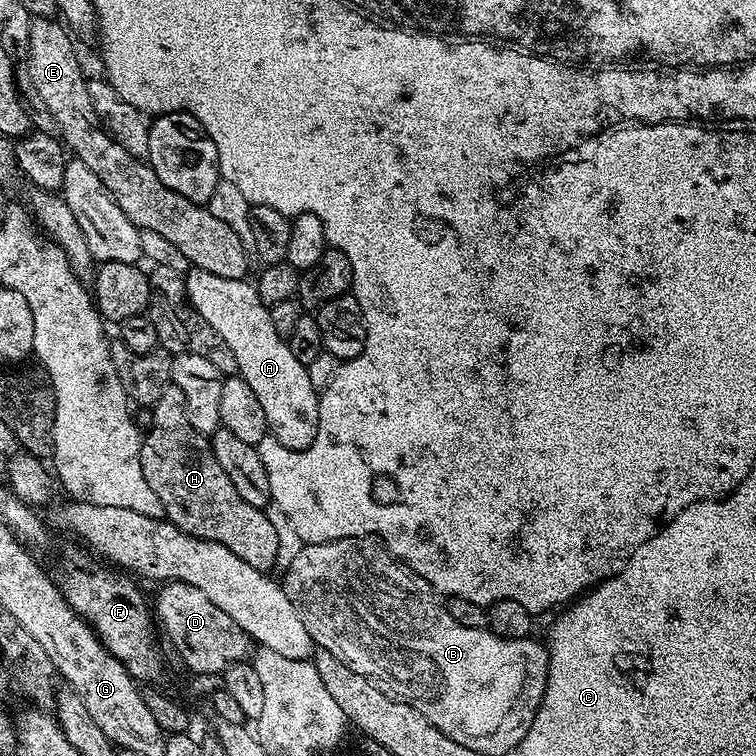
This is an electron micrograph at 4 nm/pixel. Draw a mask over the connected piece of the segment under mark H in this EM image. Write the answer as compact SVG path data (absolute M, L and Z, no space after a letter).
M168 383L158 405L160 420L153 422L152 429L140 442L142 474L150 490L158 494L164 516L186 534L226 546L226 550L238 554L238 558L250 562L250 566L273 569L278 554L274 522L265 509L250 506L250 502L245 502L238 490L234 490L234 482L226 478L226 470L222 470L218 458L214 458L209 437L190 426L185 406L182 390Z

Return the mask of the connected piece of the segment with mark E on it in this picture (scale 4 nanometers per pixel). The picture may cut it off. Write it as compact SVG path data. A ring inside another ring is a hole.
M52 16L33 18L30 22L30 46L26 53L28 65L24 72L22 68L23 79L24 76L28 79L29 90L40 99L41 106L56 123L55 131L65 149L75 159L90 166L98 182L106 186L114 202L122 206L122 214L126 214L126 218L130 218L136 228L167 238L174 247L182 250L182 254L186 254L192 268L218 274L218 278L245 279L249 275L250 258L246 250L242 250L238 234L234 234L226 222L214 218L205 205L190 202L190 198L182 198L182 194L174 194L174 190L163 184L162 178L154 174L148 163L131 156L114 137L104 131L94 114L88 89L89 77L84 76L80 69L72 39L73 33L59 19Z

